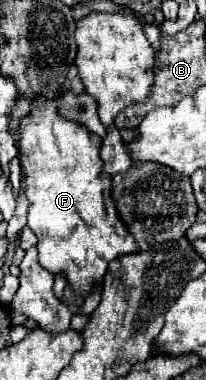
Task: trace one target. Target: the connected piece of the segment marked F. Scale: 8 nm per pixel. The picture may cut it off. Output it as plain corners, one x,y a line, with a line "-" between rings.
39,97
31,115
21,121
21,181
31,201
27,223
39,239
39,263
55,275
63,271
75,293
89,295
95,281
107,271
109,261
137,251
137,245
119,221
111,193
107,193
111,177
101,175
101,137
59,117
57,103
59,97
51,101

